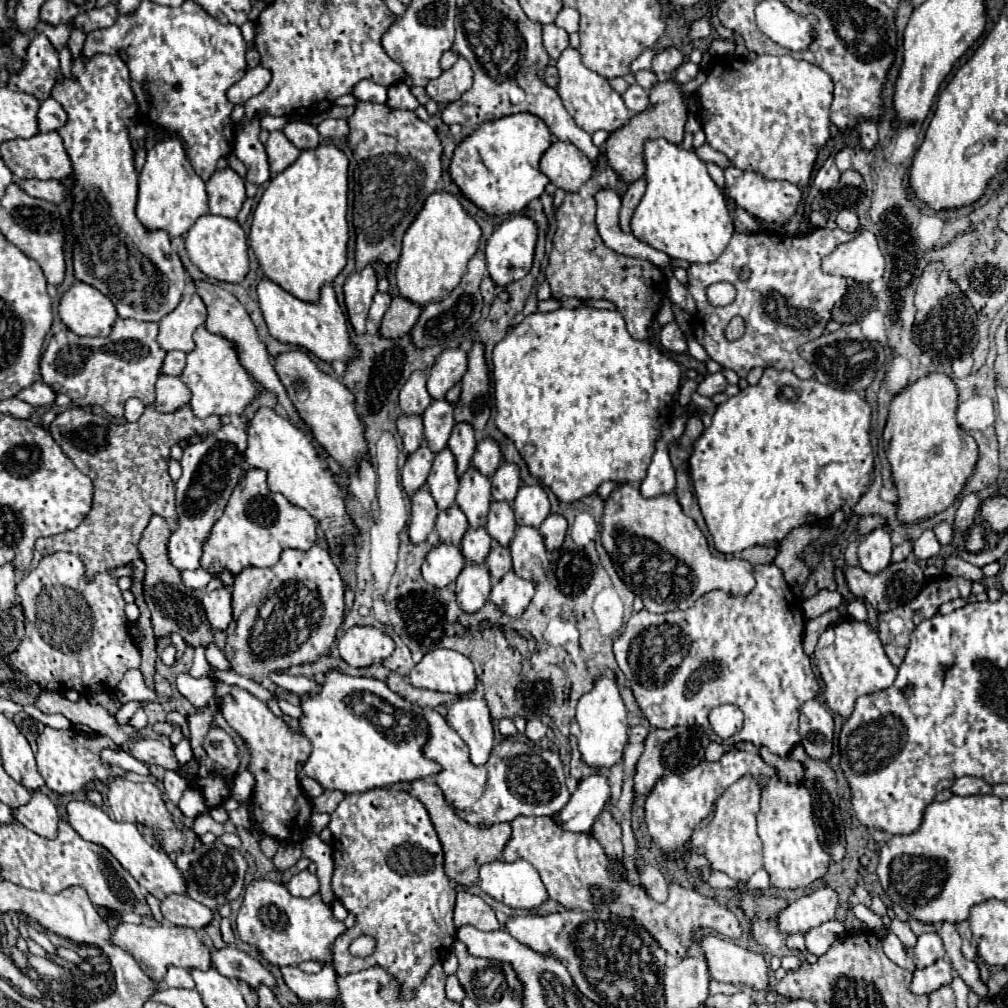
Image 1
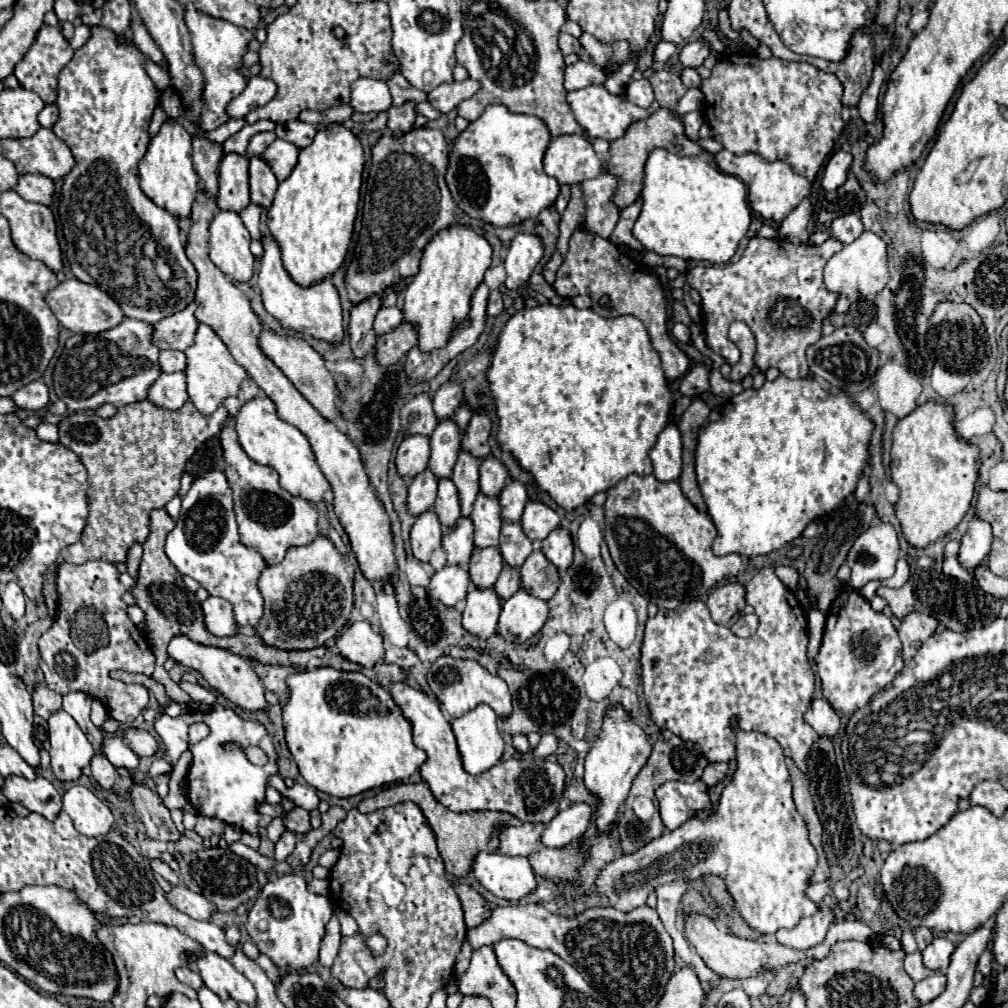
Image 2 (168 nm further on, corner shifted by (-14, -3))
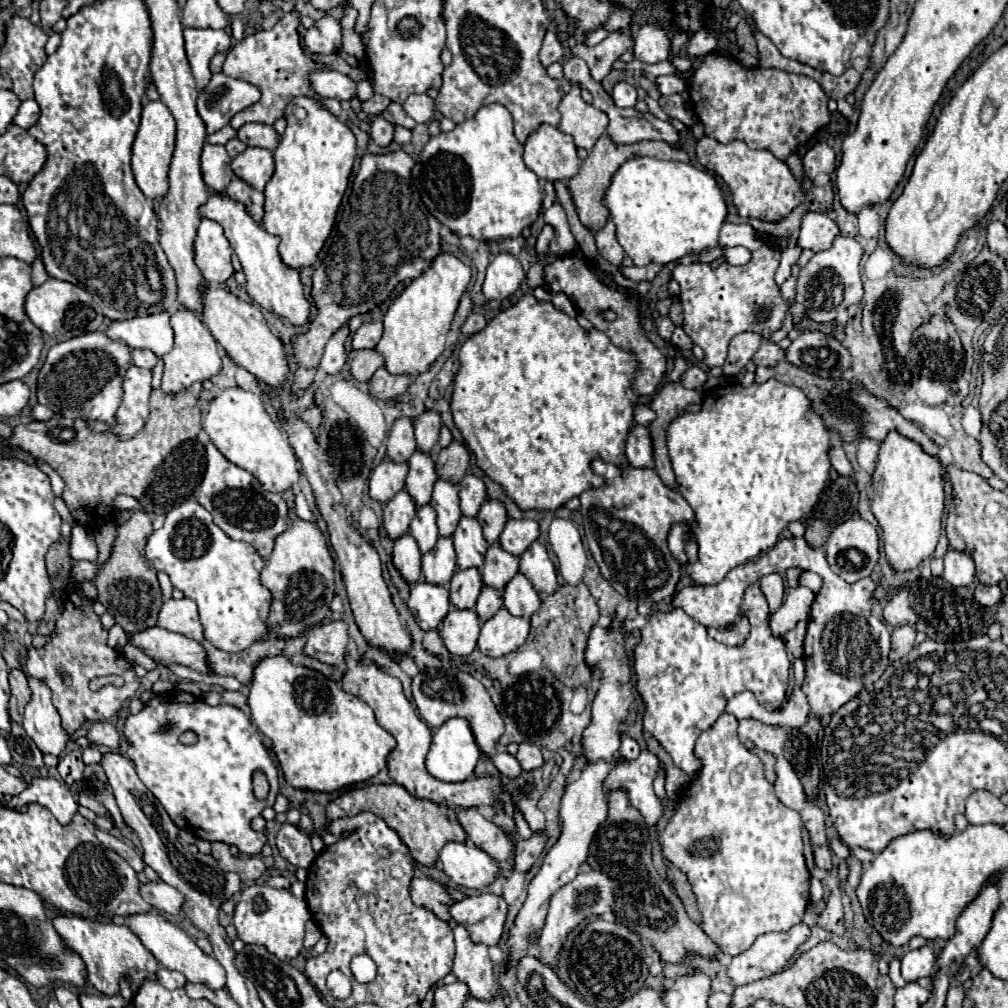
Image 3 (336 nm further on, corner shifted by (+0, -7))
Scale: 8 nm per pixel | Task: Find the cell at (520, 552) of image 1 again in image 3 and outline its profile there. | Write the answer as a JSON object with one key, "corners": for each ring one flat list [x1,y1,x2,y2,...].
{"corners":[[518,572,504,588,504,606,514,616,526,616,530,618,540,608,540,596,532,582]]}

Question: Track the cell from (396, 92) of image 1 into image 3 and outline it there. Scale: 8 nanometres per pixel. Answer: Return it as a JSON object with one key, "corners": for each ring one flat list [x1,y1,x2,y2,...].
{"corners":[[376,116,370,124,370,138,378,146,388,146,394,138,394,126,388,120,384,120,382,116]]}

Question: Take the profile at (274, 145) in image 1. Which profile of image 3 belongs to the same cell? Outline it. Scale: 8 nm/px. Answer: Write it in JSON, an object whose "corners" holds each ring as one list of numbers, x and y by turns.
{"corners":[[246,148,246,152,232,160,232,170,252,188,264,190,266,182,274,174,274,156,266,148]]}

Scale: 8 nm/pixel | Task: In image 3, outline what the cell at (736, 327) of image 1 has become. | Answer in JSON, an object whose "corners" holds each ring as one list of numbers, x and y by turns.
{"corners":[[742,332,742,334,734,336,730,340,728,358,722,368,724,376,736,376,740,370,744,370,744,366,754,356,754,352,760,348,760,344,762,344,762,338,754,332]]}

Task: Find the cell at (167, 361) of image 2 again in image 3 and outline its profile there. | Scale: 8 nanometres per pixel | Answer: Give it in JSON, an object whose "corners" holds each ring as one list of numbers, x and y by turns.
{"corners":[[132,350,132,362,140,368,150,368,152,370,156,366,158,358,150,350]]}

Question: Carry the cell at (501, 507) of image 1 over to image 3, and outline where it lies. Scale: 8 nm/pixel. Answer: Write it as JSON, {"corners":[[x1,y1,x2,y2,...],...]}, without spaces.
{"corners":[[500,544,488,546,484,556,484,566,482,566,482,580,486,586,504,588,516,572,518,572,516,556,506,552]]}

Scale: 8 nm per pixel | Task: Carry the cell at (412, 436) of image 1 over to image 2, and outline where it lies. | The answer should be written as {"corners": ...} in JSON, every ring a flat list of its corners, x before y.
{"corners":[[406,436,396,452,396,470,402,478,414,478,426,470,430,440,426,436]]}

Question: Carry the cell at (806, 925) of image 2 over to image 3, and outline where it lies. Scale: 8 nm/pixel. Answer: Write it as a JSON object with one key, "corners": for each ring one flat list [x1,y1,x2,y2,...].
{"corners":[[804,922,796,924,794,928,790,928,786,932,770,932,770,934,758,936,756,942,752,944,752,948,748,948,746,952,732,958,732,964,728,968,728,976,730,976,732,984,742,986,742,984,750,984,760,978,768,978,768,976,780,972,788,964,792,954,798,950,798,946,802,946,808,940,808,936,810,936,810,928]]}

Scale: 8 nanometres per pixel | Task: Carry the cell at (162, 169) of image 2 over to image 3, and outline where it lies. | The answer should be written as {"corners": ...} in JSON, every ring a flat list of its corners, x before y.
{"corners":[[160,100,146,102,142,108,142,122,138,126,138,134,132,146,132,172,138,188,150,200,164,198,168,192,168,166,174,152,174,140,176,140,176,122,170,110]]}

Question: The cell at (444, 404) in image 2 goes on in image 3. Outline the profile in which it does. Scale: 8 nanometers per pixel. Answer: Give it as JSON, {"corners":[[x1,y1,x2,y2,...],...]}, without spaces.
{"corners":[[424,410,420,416,414,418,414,428,416,428,416,442,418,450,430,452,434,444,438,442,438,432,442,426,442,418,434,410]]}

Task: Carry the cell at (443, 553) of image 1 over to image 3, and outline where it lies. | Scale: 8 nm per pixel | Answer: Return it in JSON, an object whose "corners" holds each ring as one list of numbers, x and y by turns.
{"corners":[[420,580,412,584,408,608,416,610,416,620,422,628,438,628,442,618,450,610,448,588,442,584,430,584,426,580]]}

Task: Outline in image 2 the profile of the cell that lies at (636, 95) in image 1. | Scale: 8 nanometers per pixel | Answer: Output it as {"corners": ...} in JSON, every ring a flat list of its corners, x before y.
{"corners":[[640,78,640,80,632,80,628,86,626,86,626,98,640,106,640,108,648,108,652,102,654,102,654,94,652,94,652,86,646,78]]}

